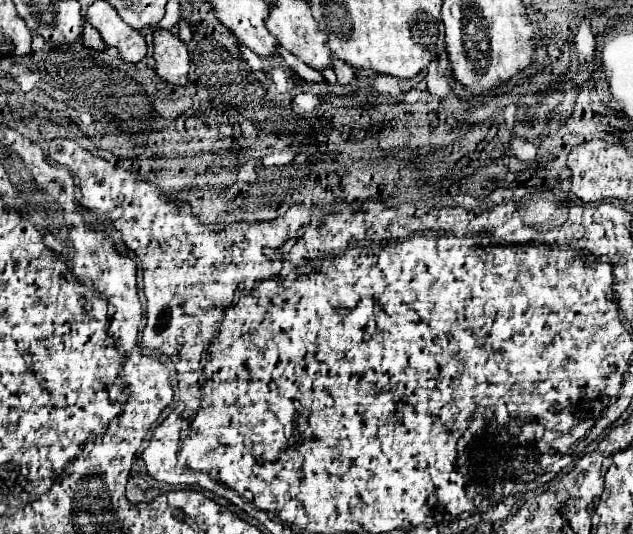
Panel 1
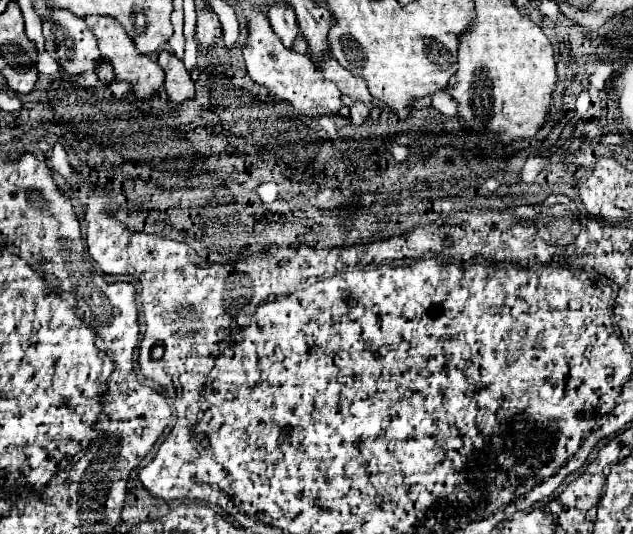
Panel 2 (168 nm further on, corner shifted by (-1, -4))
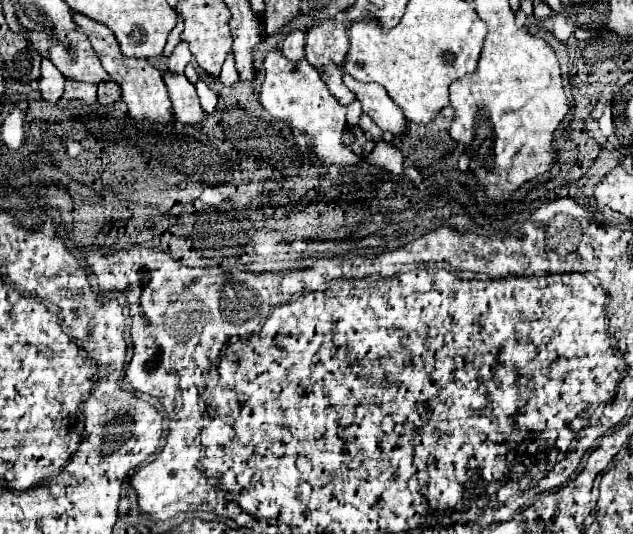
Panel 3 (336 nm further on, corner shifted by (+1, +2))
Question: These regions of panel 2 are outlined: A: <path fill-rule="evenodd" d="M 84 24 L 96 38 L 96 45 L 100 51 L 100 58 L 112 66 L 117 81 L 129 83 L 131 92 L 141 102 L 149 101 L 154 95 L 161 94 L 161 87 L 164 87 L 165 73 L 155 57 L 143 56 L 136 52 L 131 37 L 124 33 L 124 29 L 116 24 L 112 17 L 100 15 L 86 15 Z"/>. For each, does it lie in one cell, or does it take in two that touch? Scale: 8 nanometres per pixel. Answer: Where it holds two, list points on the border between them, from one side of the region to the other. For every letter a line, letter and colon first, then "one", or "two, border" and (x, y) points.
A: one

